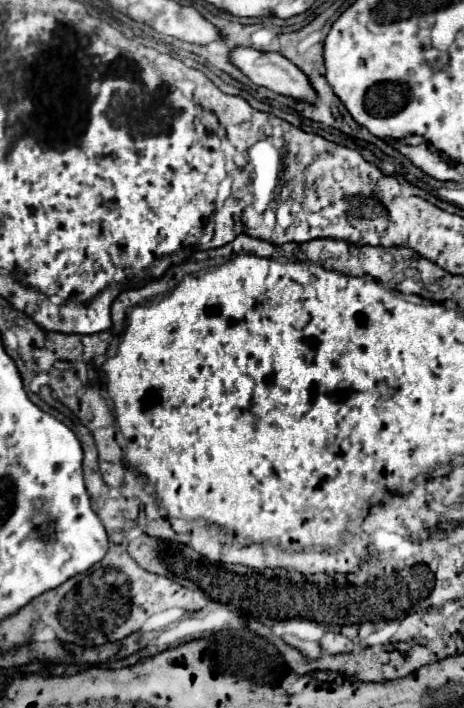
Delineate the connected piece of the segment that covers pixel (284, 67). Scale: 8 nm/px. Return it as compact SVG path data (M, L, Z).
M236 46L228 52L228 58L244 76L248 76L258 86L270 88L296 100L314 102L316 98L316 92L312 90L308 78L282 54Z

